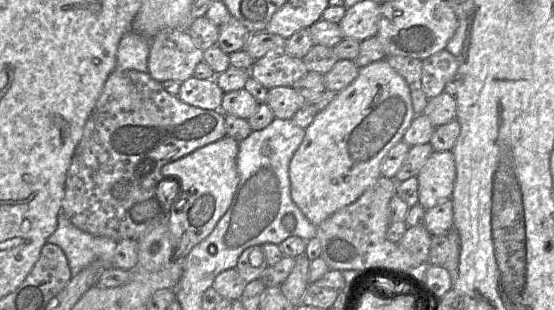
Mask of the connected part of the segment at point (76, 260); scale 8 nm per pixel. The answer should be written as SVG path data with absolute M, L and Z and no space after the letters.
M62 211L58 215L57 228L47 243L58 245L63 250L72 276L96 260L102 261L102 270L113 267L117 241L82 231Z

